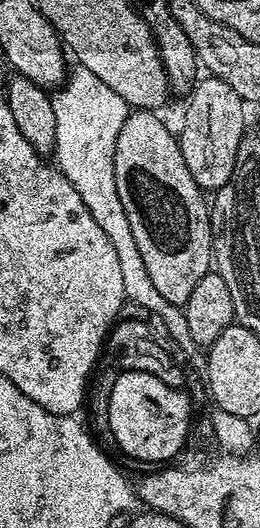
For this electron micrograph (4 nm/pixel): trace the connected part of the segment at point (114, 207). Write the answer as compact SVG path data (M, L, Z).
M79 64L74 68L57 89L58 94L55 93L52 98L56 144L54 160L57 169L70 180L70 184L74 185L75 191L82 197L82 202L90 210L91 216L114 245L121 265L125 299L154 314L179 350L186 356L192 356L199 353L200 348L190 336L184 309L163 299L159 295L158 288L151 283L150 274L146 271L117 192L117 181L114 178L114 149L117 147L122 124L130 113L130 107L119 94L103 84L94 72Z

